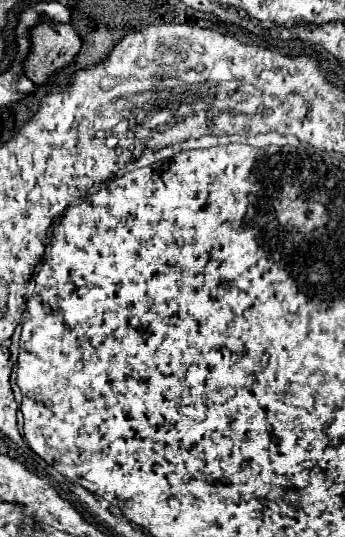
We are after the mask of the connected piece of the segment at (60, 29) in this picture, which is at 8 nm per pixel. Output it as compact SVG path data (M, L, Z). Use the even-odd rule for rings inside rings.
M44 20L38 22L30 30L30 52L22 62L24 74L34 82L34 84L44 84L48 82L48 76L68 62L78 54L80 50L80 38L76 30L70 24L54 22L54 20Z

